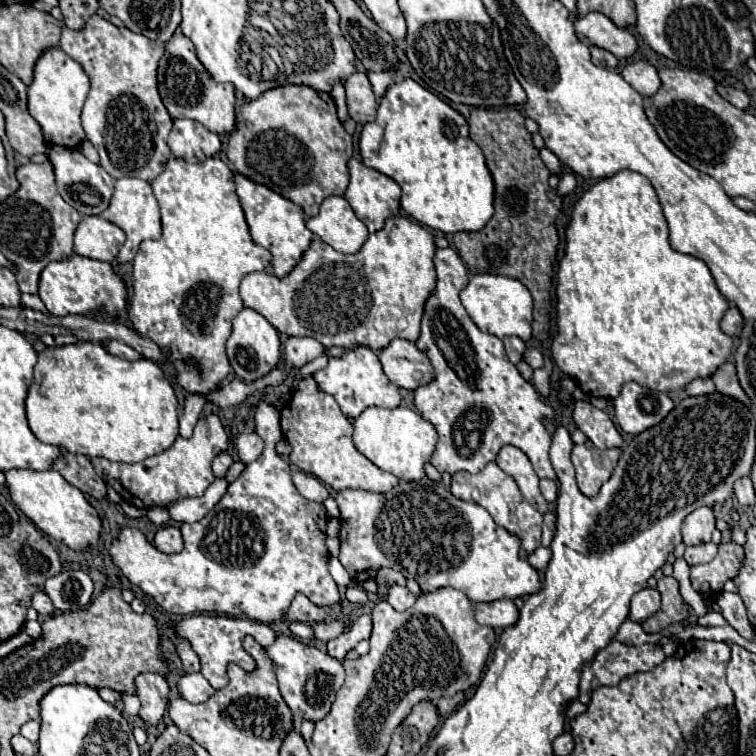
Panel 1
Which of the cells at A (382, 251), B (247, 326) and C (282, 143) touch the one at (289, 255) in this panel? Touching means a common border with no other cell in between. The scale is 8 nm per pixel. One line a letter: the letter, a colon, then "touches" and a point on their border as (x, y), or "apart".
A: touches (296, 265)
B: apart
C: touches (273, 191)

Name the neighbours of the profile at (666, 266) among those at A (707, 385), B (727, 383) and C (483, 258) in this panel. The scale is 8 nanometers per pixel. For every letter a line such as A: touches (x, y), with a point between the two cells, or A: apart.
A: touches (695, 378)
B: touches (719, 367)
C: touches (555, 275)

